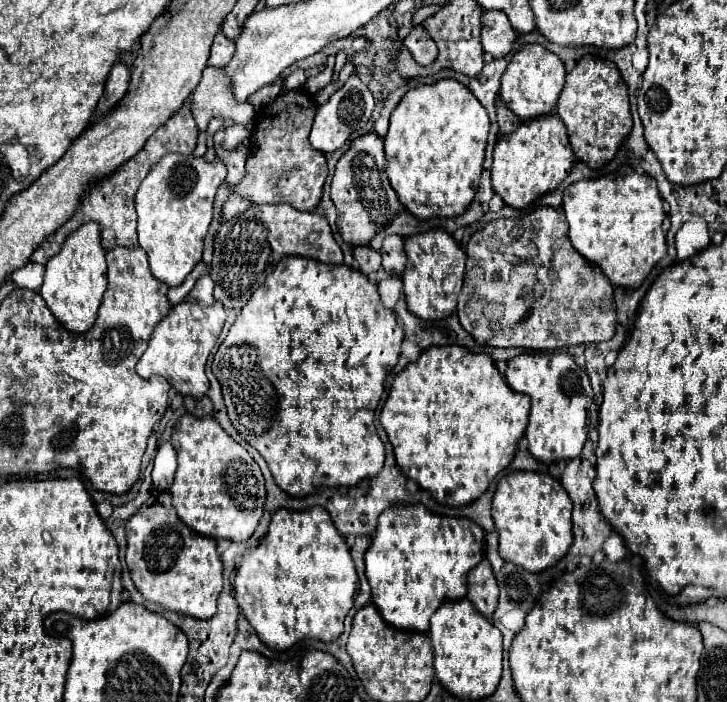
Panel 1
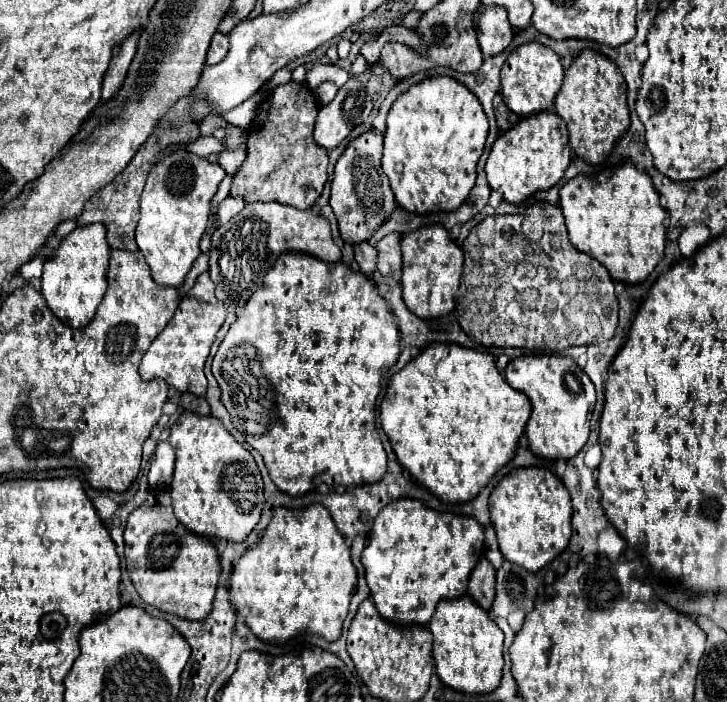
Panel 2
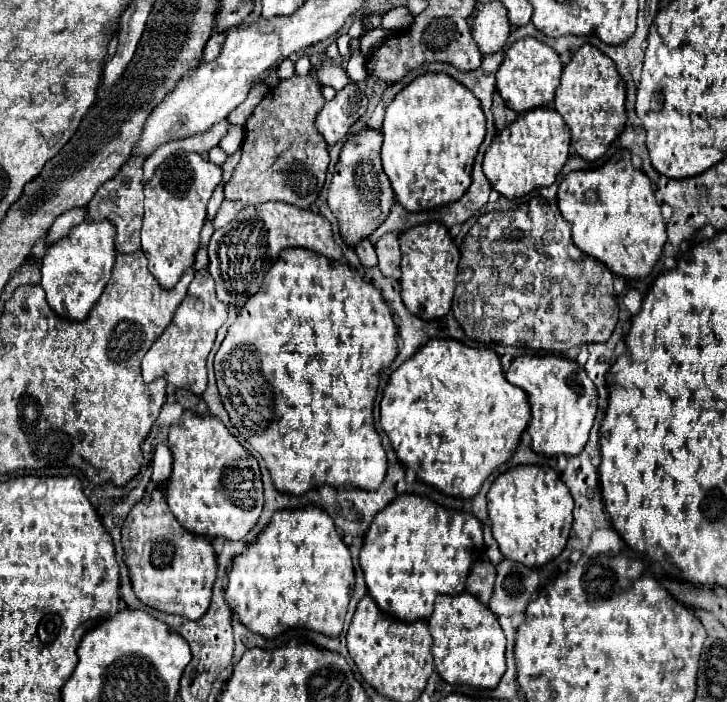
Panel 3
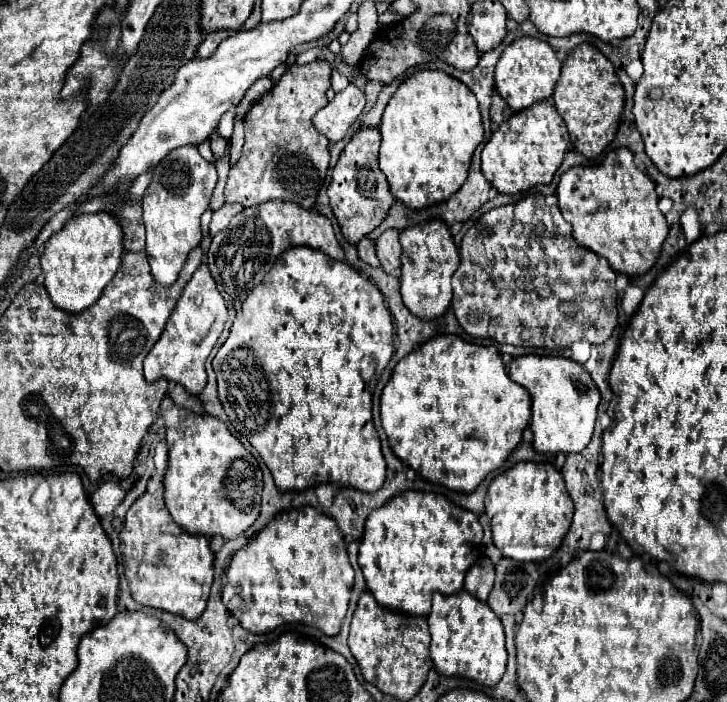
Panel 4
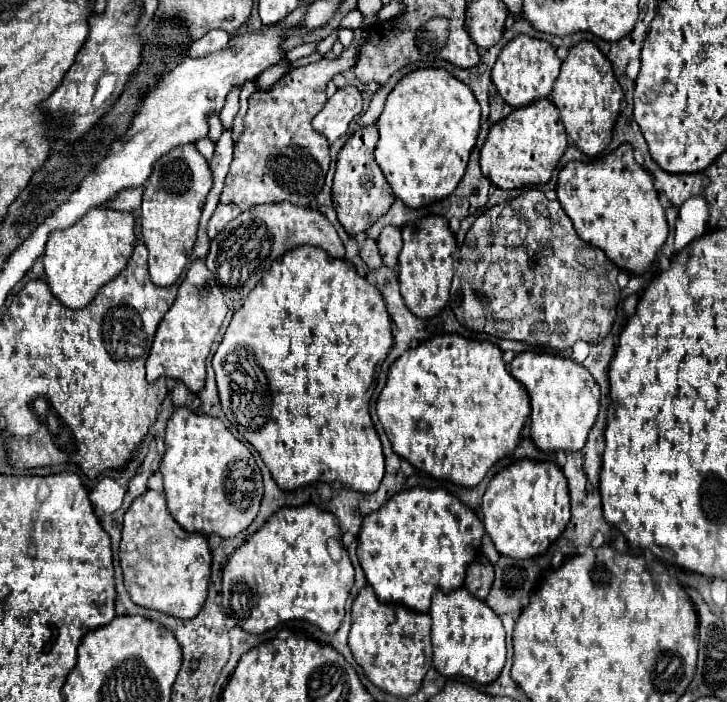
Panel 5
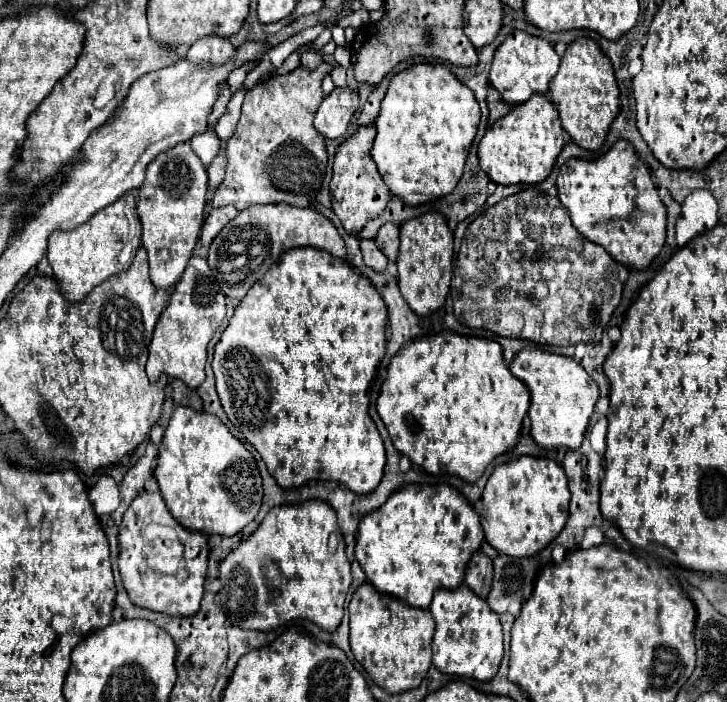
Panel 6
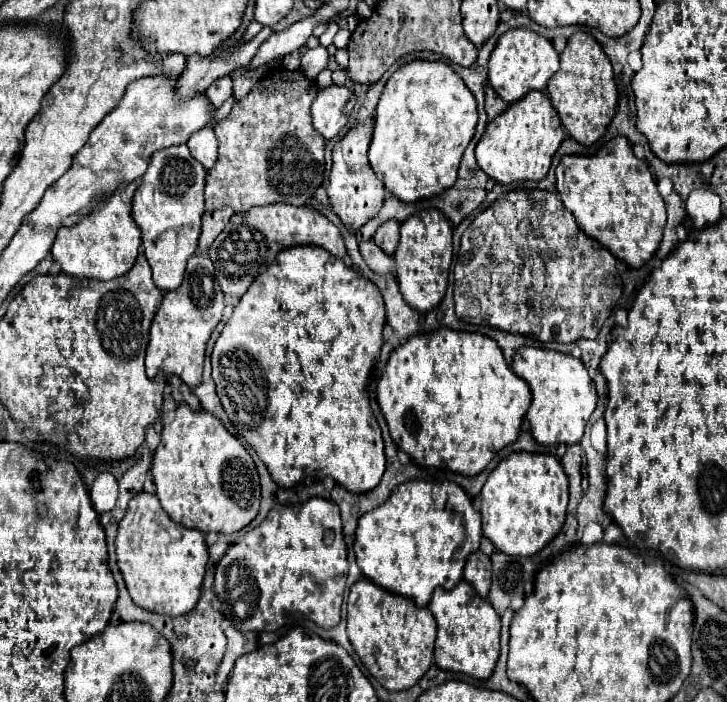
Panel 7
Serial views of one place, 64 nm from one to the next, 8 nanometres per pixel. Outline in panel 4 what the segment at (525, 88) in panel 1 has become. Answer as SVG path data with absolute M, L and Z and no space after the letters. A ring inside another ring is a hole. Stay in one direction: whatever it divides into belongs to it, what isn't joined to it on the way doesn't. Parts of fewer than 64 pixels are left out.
M522 36L504 48L504 52L496 64L496 72L494 72L496 90L514 112L524 110L524 108L552 96L554 86L560 76L560 66L562 64L556 58L556 50L548 42Z

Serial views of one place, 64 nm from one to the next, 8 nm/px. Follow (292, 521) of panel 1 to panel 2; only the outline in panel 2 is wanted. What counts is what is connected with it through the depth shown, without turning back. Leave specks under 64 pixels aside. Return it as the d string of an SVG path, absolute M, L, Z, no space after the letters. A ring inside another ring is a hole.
M312 504L304 510L288 510L288 508L276 508L274 510L274 516L272 516L272 522L270 526L266 528L264 536L260 538L260 542L252 548L248 548L242 558L234 564L234 570L232 570L232 576L230 576L230 602L236 606L236 612L244 618L244 622L248 624L248 628L252 628L252 632L256 632L256 636L260 636L260 640L264 642L286 642L288 638L292 638L294 634L298 632L314 632L314 634L320 634L324 636L326 640L338 640L340 638L340 632L342 632L342 622L348 614L348 604L350 604L350 598L352 598L352 592L356 588L356 568L350 560L350 550L348 546L344 544L344 538L340 536L340 532L336 532L336 524L332 524L332 518L328 516L328 510L322 506L322 504Z

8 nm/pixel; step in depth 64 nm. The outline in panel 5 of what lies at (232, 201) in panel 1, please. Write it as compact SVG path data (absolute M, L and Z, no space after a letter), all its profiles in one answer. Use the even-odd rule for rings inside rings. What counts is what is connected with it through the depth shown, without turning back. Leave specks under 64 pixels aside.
M218 204L218 208L214 210L210 222L208 222L208 238L212 240L230 220L234 220L240 214L240 208L236 208L234 204Z

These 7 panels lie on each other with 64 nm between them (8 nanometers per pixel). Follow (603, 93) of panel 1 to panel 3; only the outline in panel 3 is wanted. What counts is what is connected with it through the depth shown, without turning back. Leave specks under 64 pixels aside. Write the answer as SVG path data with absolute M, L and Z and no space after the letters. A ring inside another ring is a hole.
M584 44L562 70L562 80L554 96L554 108L564 118L572 132L572 148L584 160L604 156L614 138L620 136L626 122L626 88L616 72L616 66L598 48Z

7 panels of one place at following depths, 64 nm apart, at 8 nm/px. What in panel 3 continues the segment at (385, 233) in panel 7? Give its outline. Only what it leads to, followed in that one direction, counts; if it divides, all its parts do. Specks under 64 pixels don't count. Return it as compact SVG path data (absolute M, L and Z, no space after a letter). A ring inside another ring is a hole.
M384 234L376 242L376 254L378 254L378 268L384 276L396 278L400 270L400 244L398 244L398 234Z

